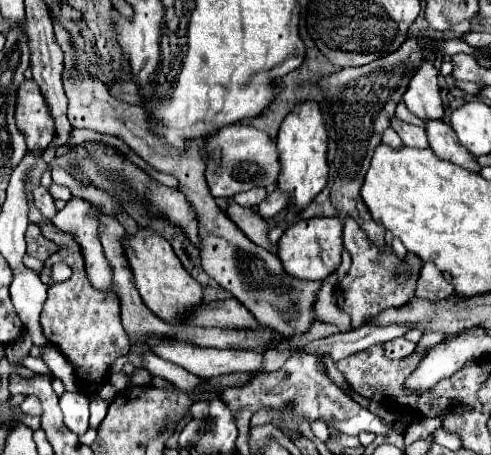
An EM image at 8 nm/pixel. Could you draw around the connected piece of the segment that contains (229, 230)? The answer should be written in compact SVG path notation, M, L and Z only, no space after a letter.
M53 20L53 28L55 28L55 40L57 44L61 46L63 54L65 54L65 60L63 60L63 86L65 86L65 94L69 98L69 122L73 128L87 128L87 130L95 130L95 132L101 132L101 134L113 134L113 136L121 136L145 162L149 162L153 168L161 170L161 172L167 172L171 176L175 176L179 182L181 182L181 190L183 194L187 194L187 200L195 206L197 214L199 214L199 232L201 232L201 264L203 264L203 270L217 282L221 284L225 290L229 290L243 306L247 306L247 310L251 310L251 314L255 314L257 322L261 326L267 326L267 328L275 328L279 334L285 334L287 338L293 338L293 336L301 336L301 334L307 334L311 324L315 322L315 314L313 314L313 304L315 304L315 298L317 298L317 292L321 288L323 282L311 282L311 280L299 280L299 278L293 278L285 272L281 260L277 254L273 252L267 252L263 250L261 246L255 246L237 226L235 222L231 222L231 218L217 206L215 198L211 196L209 188L207 188L207 182L205 182L205 162L201 158L201 148L195 144L191 146L189 150L185 150L183 154L177 154L173 152L171 148L165 148L161 138L149 134L149 128L151 128L151 122L147 122L147 110L143 106L133 106L133 104L127 104L127 102L121 102L121 100L115 100L109 92L107 92L107 86L101 84L99 78L91 76L91 74L83 74L79 76L77 74L77 68L75 68L75 48L71 44L71 34L57 22Z

